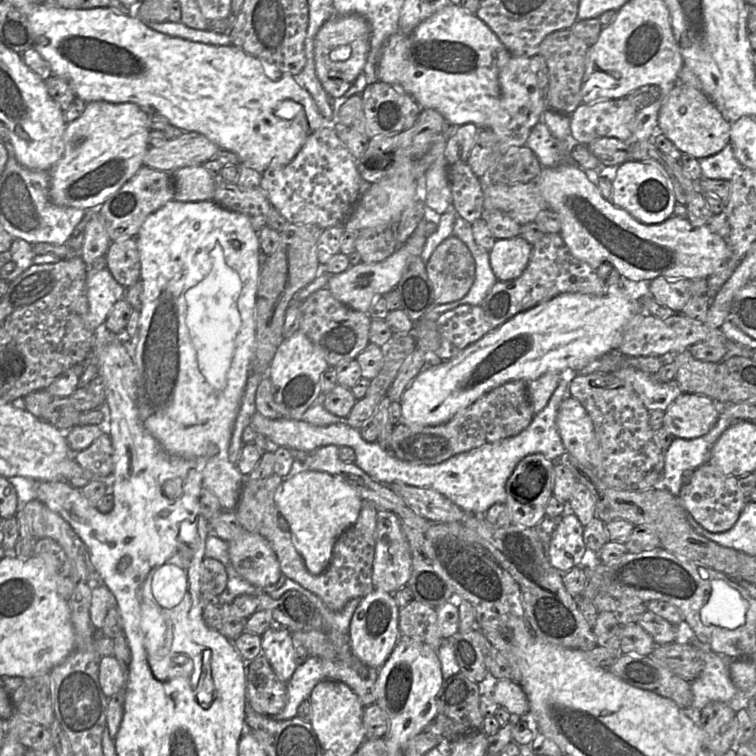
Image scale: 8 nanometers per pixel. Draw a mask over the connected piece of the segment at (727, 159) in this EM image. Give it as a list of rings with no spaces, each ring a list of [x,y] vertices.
[[[729,143],[720,152],[699,159],[701,174],[706,179],[731,181],[744,167],[734,154],[732,145]]]

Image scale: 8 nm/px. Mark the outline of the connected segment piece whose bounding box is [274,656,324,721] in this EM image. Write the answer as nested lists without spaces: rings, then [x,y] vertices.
[[[309,656],[301,665],[298,665],[287,685],[287,702],[284,709],[274,716],[283,721],[297,716],[298,707],[309,696],[320,681],[324,680],[321,659]]]

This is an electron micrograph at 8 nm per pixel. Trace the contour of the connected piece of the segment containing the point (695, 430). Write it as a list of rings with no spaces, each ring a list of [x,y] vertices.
[[[682,393],[666,409],[663,427],[675,438],[707,434],[720,416],[720,405],[706,395]]]

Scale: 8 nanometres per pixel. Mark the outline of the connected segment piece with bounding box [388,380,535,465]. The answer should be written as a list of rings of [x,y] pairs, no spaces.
[[[509,381],[484,394],[446,423],[420,428],[409,428],[402,422],[394,425],[388,452],[402,461],[435,465],[454,455],[516,436],[529,426],[534,416],[527,393],[527,382]]]

